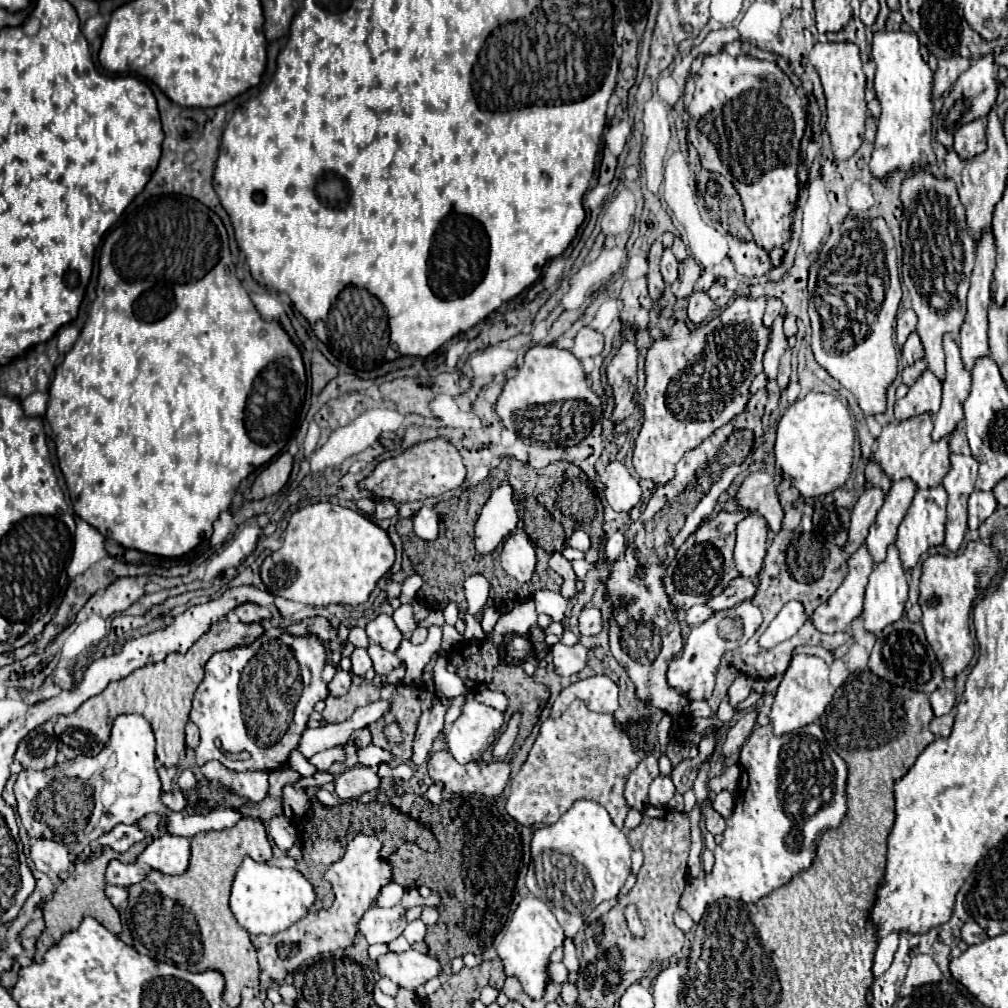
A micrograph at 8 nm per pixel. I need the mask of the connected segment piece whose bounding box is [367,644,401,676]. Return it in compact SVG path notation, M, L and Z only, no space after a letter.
M371 644L371 646L367 648L367 652L369 652L371 660L373 660L375 672L381 674L381 676L387 676L393 668L397 668L397 666L401 664L401 660L399 660L393 652L387 652L385 648L381 648L381 646L377 646L377 644Z

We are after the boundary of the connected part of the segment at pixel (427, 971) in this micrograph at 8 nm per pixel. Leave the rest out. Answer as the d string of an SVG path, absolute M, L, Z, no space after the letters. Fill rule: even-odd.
M407 950L407 952L381 954L375 962L375 968L381 976L387 976L397 986L413 992L429 978L437 976L437 970L441 968L441 964L429 954Z

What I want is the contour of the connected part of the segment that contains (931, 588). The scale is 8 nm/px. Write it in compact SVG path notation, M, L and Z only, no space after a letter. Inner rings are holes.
M971 540L959 554L931 554L921 566L921 624L947 678L955 678L961 670L967 668L969 660L973 658L975 644L969 634L969 614L973 610L975 598L981 598L983 592L991 586L991 568L1001 568L999 554L991 544L985 544L981 540Z

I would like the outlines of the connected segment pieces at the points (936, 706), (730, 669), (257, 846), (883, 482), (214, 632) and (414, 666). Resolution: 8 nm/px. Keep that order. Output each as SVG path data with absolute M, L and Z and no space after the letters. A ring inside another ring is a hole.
M937 688L935 692L929 694L929 700L931 700L931 708L935 712L935 716L943 716L943 714L949 714L951 708L955 706L955 694L951 688Z
M725 662L721 664L721 668L717 670L717 682L715 682L715 690L713 690L711 698L707 700L713 712L717 710L719 702L723 700L723 696L727 694L729 686L735 682L735 678L737 678L737 676L739 676L739 670L737 670L735 666L729 666L729 664L725 664Z
M241 818L233 828L221 832L199 832L191 838L191 864L183 874L165 876L151 870L143 882L127 888L127 926L131 930L135 950L157 962L173 962L191 972L219 970L225 978L223 1000L229 1006L239 1006L241 990L245 986L259 984L255 946L249 940L249 934L235 922L227 898L241 858L251 856L261 862L271 860L271 844L269 840L265 844L265 836L265 826L257 818ZM193 872L205 874L205 886L199 886L199 880L197 886L191 884L195 882L191 880L195 878Z
M869 458L867 466L865 466L865 478L867 478L867 482L871 482L873 486L883 488L885 492L891 488L891 480L889 480L889 478L887 478L887 474L881 470L881 466L879 466L879 464L875 464L875 460L873 460L873 458Z
M219 620L211 624L211 628L185 652L173 652L165 660L143 666L139 670L133 670L127 678L111 682L101 694L89 698L83 702L73 714L57 716L55 720L55 734L59 740L59 750L65 754L65 758L75 758L79 754L91 756L99 754L103 750L109 734L111 734L111 722L115 714L141 714L145 716L157 738L157 754L163 766L171 768L177 766L181 752L185 750L185 724L189 722L189 710L191 710L191 698L203 680L203 666L211 654L219 650L229 650L231 646L245 646L251 644L259 634L263 634L261 624L243 624L243 622L229 622Z
M431 626L427 640L419 646L415 646L407 638L403 638L395 652L407 664L407 674L405 674L403 682L411 682L411 684L419 686L421 672L423 672L425 664L433 658L433 654L439 652L439 646L441 646L441 628L439 626Z

